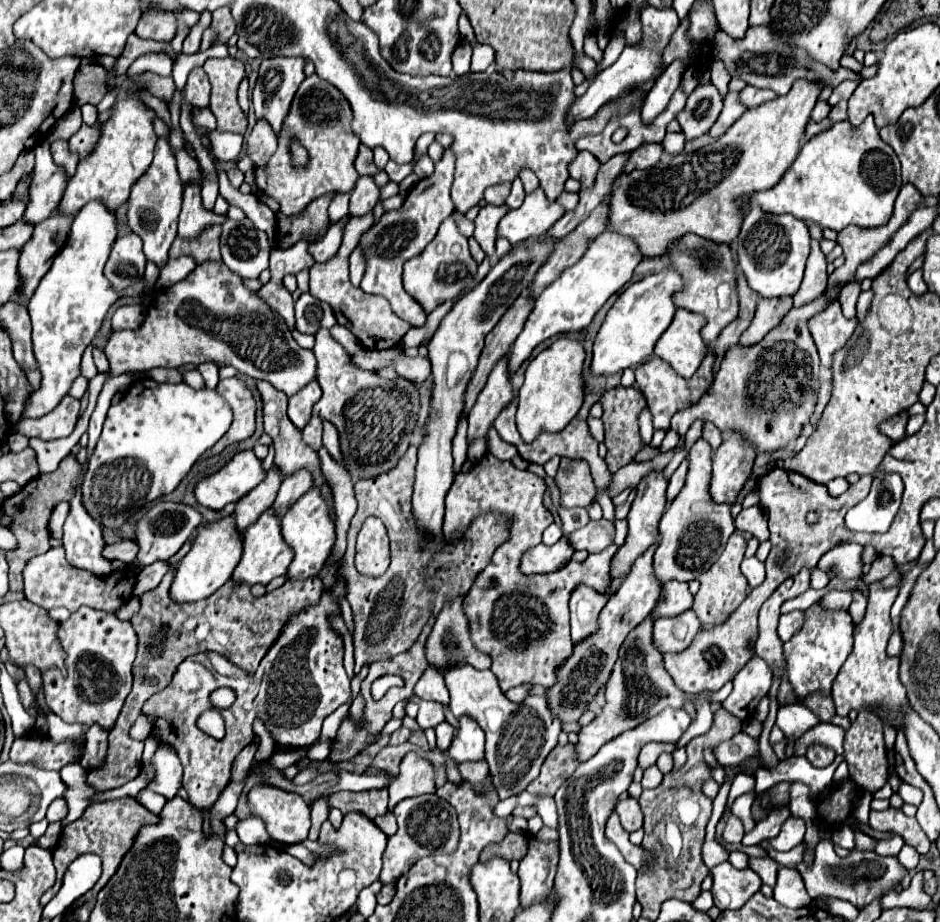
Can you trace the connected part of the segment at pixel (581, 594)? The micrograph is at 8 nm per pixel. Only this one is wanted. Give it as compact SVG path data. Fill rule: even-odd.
M575 587L575 593L571 593L569 607L571 607L571 639L573 643L585 639L597 629L597 615L607 603L607 597L597 595L597 591L591 591L591 587Z

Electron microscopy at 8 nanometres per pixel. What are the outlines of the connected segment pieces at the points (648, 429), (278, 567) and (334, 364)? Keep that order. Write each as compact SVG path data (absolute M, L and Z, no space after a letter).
M645 409L639 417L639 427L641 427L641 439L643 443L651 443L651 437L653 437L653 425L651 425L651 413L649 409Z
M267 509L253 525L249 525L243 531L243 555L239 565L233 571L233 585L267 585L271 579L283 575L293 559L291 547L283 541L281 537L281 527L279 527L279 517L273 513L273 509Z
M327 329L317 331L313 353L319 367L317 381L323 389L323 397L315 403L313 411L337 427L343 467L353 475L353 479L371 479L395 467L411 445L411 433L417 427L421 407L419 385L413 385L403 377L383 379L375 375L375 371L355 367L351 355L347 355L343 345L339 345Z

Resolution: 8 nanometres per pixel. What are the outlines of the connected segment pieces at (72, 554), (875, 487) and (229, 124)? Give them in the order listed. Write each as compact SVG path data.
M81 481L77 483L77 495L71 499L71 511L65 521L63 545L67 551L67 561L97 575L107 575L107 571L111 571L111 561L103 557L107 543L103 539L101 525L95 523L83 509L79 487Z
M879 471L873 477L871 493L867 499L857 503L847 511L847 529L865 533L885 533L895 515L899 513L899 503L903 497L903 481L899 473Z
M207 59L203 65L211 83L209 109L217 117L217 131L245 135L247 113L239 107L237 89L245 77L245 67L237 59Z

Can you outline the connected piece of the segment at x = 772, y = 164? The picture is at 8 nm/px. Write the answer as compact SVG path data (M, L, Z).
M797 79L787 95L775 97L773 101L767 101L755 109L747 109L745 115L737 119L737 123L731 125L729 131L715 139L711 145L705 145L695 153L679 153L673 159L661 161L651 169L635 169L631 173L621 173L619 177L615 177L613 189L609 193L611 219L607 221L607 231L615 231L619 235L635 239L639 251L645 257L665 255L669 243L679 239L687 231L697 233L705 239L713 239L717 243L731 243L739 235L743 219L743 213L735 205L735 199L753 191L771 189L779 183L779 179L799 155L799 141L805 133L811 109L823 87L823 83L815 83L811 79Z

